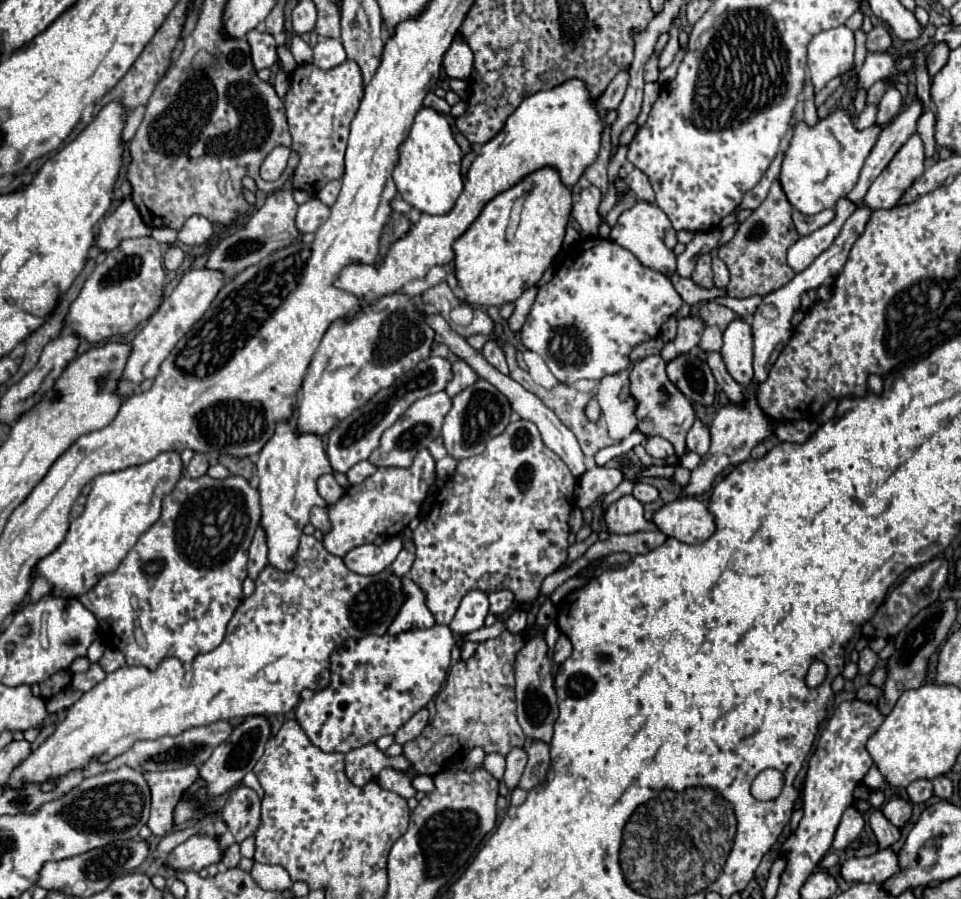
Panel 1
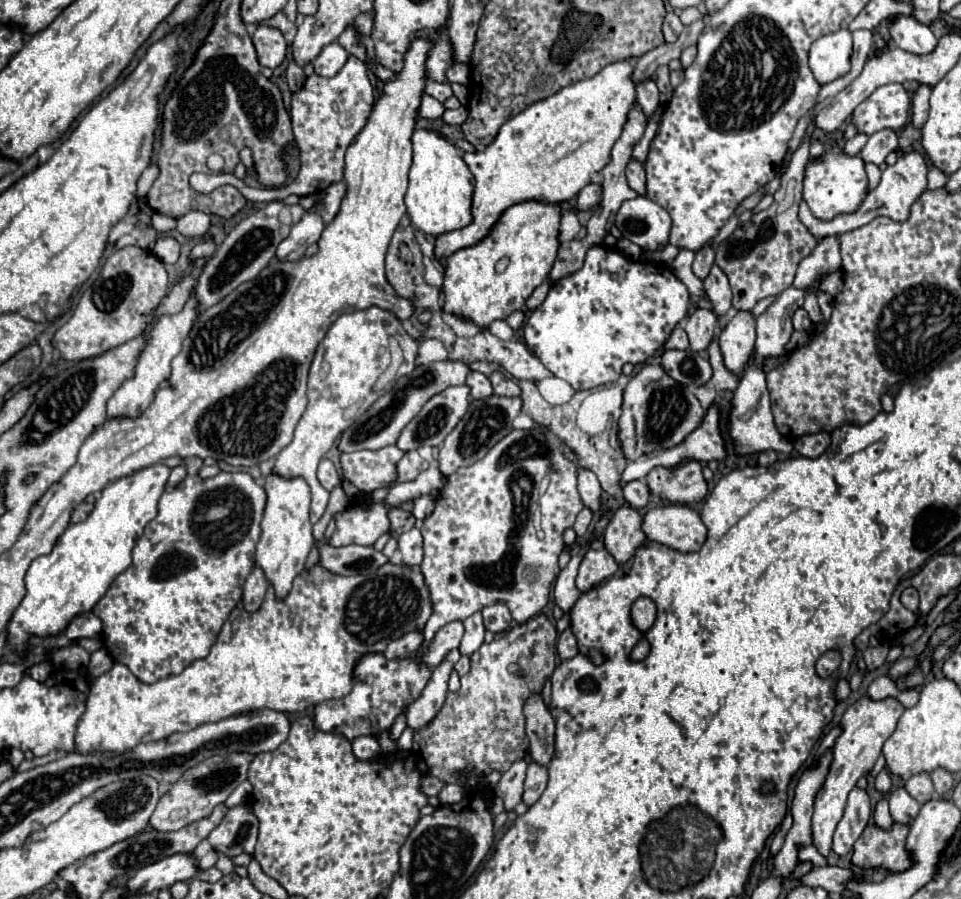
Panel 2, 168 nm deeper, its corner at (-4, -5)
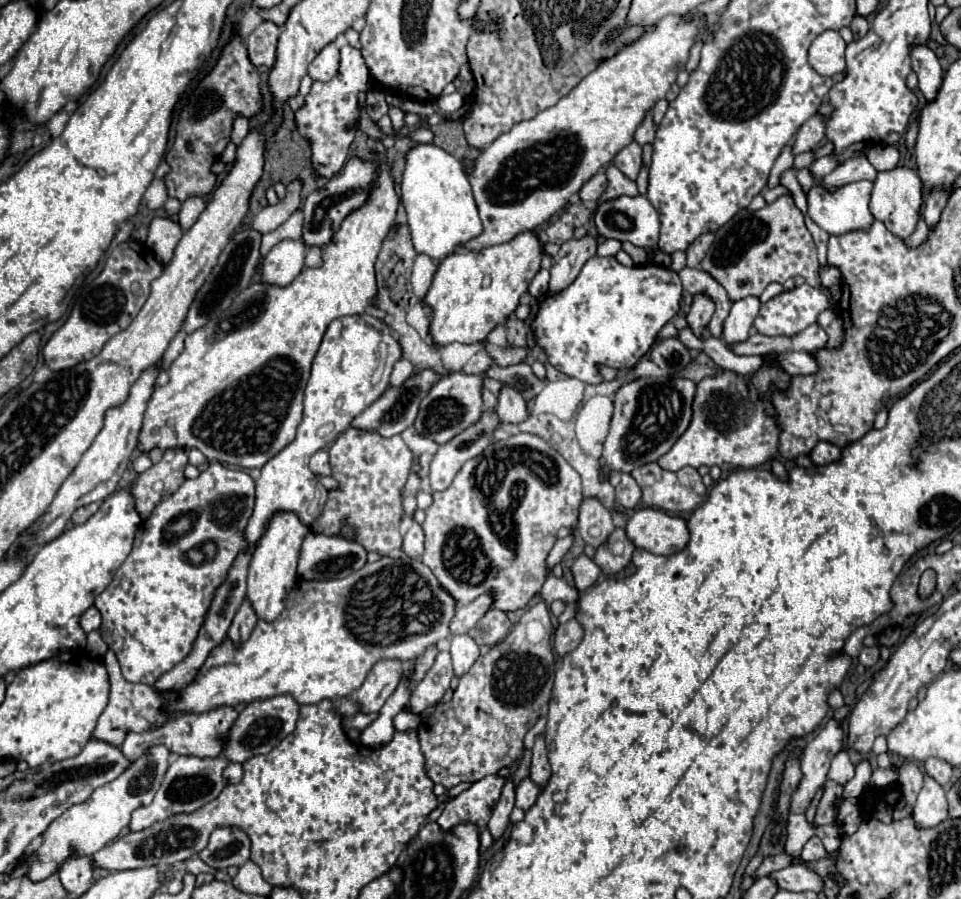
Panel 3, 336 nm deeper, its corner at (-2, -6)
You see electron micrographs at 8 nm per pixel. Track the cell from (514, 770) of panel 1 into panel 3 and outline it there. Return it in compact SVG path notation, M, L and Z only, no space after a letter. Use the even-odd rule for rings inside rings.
M508 781L502 789L502 797L500 801L496 803L494 811L492 811L492 819L488 823L488 831L492 833L494 841L502 837L502 833L506 831L506 825L508 825L508 817L514 809L514 783Z

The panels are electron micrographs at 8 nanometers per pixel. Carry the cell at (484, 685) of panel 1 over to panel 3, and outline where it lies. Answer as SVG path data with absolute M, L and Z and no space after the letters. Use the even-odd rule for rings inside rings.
M538 603L530 607L522 619L512 627L512 631L502 639L500 643L492 645L492 649L486 655L480 655L472 669L460 677L458 689L454 691L454 697L448 703L442 703L436 707L436 711L428 717L428 721L420 723L418 737L420 747L426 757L426 771L434 783L444 785L446 789L456 787L458 783L478 781L486 775L498 773L502 767L512 765L522 759L524 755L524 735L526 727L530 729L540 717L548 715L548 701L552 693L554 683L554 655L550 647L550 633L554 631L550 613L544 603ZM530 621L540 621L546 629L544 639L538 643L528 641L526 625Z

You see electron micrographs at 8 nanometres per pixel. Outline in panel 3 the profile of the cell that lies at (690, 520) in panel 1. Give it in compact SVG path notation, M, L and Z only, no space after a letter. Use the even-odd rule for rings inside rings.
M642 507L628 519L626 535L638 549L654 555L678 553L690 537L684 519L652 507Z

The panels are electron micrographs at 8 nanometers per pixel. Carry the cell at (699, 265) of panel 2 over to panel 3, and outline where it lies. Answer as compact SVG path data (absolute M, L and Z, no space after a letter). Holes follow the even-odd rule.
M704 233L704 235L700 235L700 237L686 249L686 265L688 265L688 267L698 267L700 261L704 259L708 247L712 245L712 241L714 241L714 233Z

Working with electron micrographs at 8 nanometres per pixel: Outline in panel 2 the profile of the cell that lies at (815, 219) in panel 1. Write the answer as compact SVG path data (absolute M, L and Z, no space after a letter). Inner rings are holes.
M912 150L912 152L906 152L902 156L898 156L898 162L888 166L884 172L882 172L882 178L880 178L880 184L876 190L872 190L866 200L862 202L860 210L858 212L852 212L852 214L842 214L842 216L836 216L834 220L818 220L810 214L806 202L800 202L800 222L808 228L808 232L816 238L816 240L822 240L826 234L844 234L844 232L850 232L850 230L856 230L864 224L868 224L870 220L874 220L876 216L888 216L892 220L906 220L908 214L910 214L910 206L912 202L926 190L926 174L928 174L928 164L926 164L926 158Z

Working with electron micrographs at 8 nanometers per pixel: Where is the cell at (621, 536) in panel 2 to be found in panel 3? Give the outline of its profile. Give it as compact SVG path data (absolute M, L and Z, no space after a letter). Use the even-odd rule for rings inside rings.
M616 529L608 541L596 549L594 563L602 569L604 575L614 575L620 573L628 563L634 553L634 543L626 537L624 529Z

